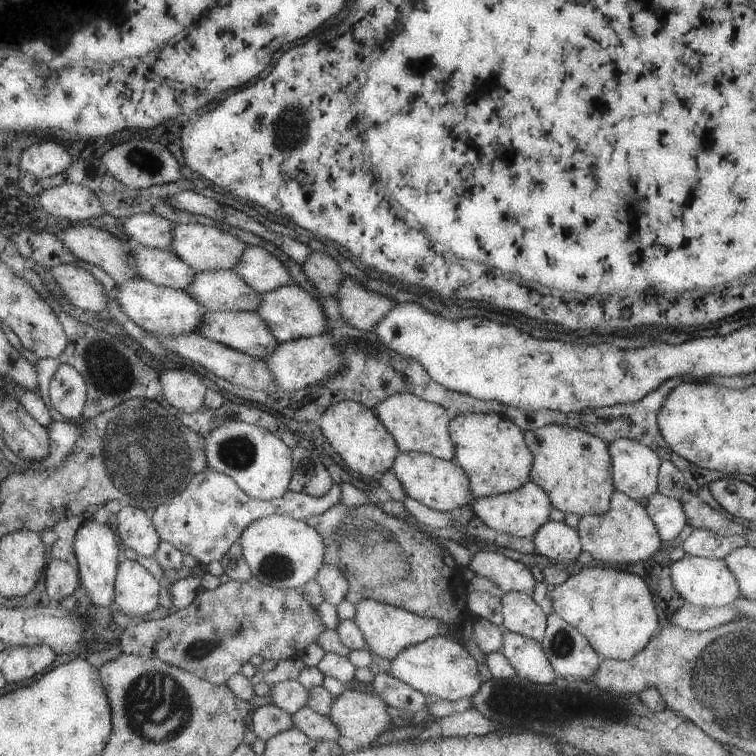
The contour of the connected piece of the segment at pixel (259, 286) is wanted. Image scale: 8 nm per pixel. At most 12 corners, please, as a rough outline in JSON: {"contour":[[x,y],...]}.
{"contour":[[249,245],[234,271],[261,294],[291,285],[285,262]]}

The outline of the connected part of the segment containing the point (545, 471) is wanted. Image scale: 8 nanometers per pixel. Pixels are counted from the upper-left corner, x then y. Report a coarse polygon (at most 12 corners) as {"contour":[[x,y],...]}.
{"contour":[[559,424],[524,432],[529,476],[563,514],[605,514],[607,443]]}

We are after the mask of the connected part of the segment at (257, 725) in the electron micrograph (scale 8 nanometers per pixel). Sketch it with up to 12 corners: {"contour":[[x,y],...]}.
{"contour":[[271,703],[252,714],[265,743],[293,727],[293,715]]}

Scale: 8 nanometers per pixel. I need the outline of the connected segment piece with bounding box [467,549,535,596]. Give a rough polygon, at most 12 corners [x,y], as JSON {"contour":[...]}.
{"contour":[[472,549],[467,567],[501,592],[531,596],[527,566],[498,552]]}

